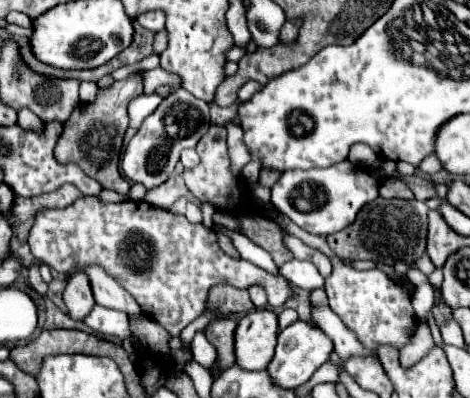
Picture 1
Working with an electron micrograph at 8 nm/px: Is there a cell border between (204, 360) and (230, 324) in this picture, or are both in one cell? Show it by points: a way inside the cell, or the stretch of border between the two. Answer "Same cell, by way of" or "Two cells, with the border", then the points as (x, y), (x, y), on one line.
Two cells, with the border (204, 330), (204, 333), (206, 334), (208, 341), (216, 348), (217, 351), (217, 357), (215, 360), (214, 367)

